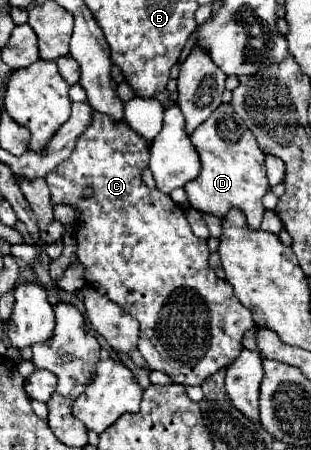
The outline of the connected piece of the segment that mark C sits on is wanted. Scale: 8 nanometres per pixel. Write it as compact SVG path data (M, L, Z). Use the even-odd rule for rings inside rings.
M94 112L92 124L78 138L70 158L60 162L46 176L46 182L52 194L52 204L70 204L76 208L78 260L86 266L86 282L140 322L138 350L148 368L168 374L174 384L202 386L210 374L216 374L220 368L228 368L230 362L234 362L234 356L242 350L244 332L252 328L254 322L250 310L234 298L230 282L218 280L210 268L208 244L192 234L184 210L174 204L170 196L160 196L158 192L152 194L142 182L140 172L148 166L148 158L148 144L126 122L116 124L106 114ZM86 188L94 190L92 198L82 198ZM172 294L174 306L166 306Z

